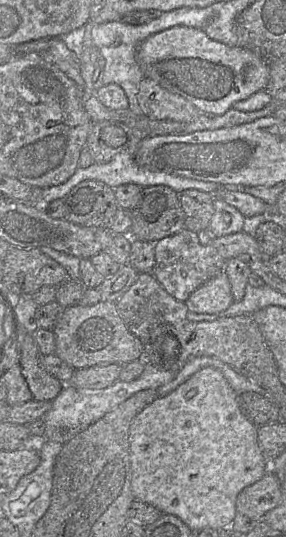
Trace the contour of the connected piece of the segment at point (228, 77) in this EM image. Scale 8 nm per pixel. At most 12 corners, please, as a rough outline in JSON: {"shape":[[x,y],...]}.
{"shape":[[193,27],[149,36],[145,77],[210,115],[265,90],[254,51]]}

